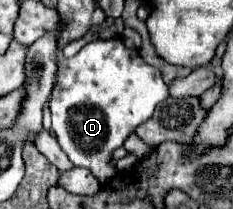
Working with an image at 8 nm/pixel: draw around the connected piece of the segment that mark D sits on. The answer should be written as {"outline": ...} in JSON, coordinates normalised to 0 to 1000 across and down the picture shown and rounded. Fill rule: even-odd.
{"outline":[[[412,182],[326,268],[249,287],[249,411],[223,440],[223,612],[258,708],[309,785],[378,804],[429,880],[498,833],[481,727],[558,632],[627,584],[661,517],[721,459],[687,335],[618,306],[592,239],[541,230],[515,182]]]}

